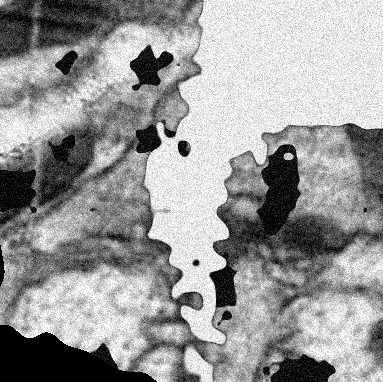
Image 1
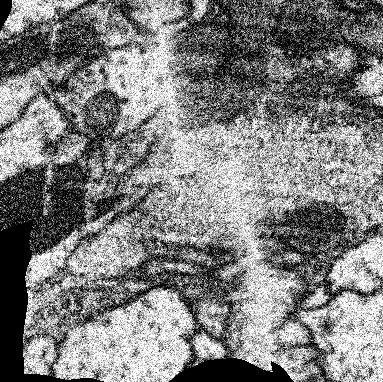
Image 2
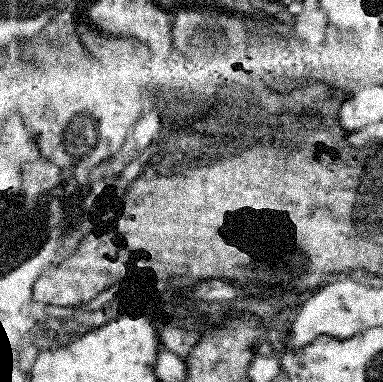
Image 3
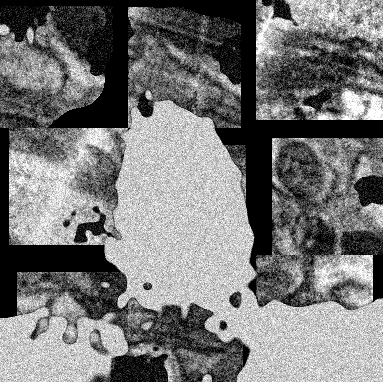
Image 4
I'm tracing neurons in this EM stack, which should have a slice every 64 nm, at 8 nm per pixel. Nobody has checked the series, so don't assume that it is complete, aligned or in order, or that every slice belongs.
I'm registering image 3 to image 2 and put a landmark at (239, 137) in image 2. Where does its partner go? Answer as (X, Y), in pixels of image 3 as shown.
(253, 166)

